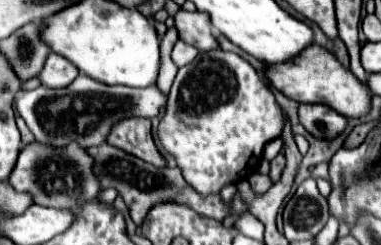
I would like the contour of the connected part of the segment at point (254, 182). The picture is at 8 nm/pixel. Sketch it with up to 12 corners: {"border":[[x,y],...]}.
{"border":[[253,173],[248,181],[259,193],[271,187],[269,175]]}

